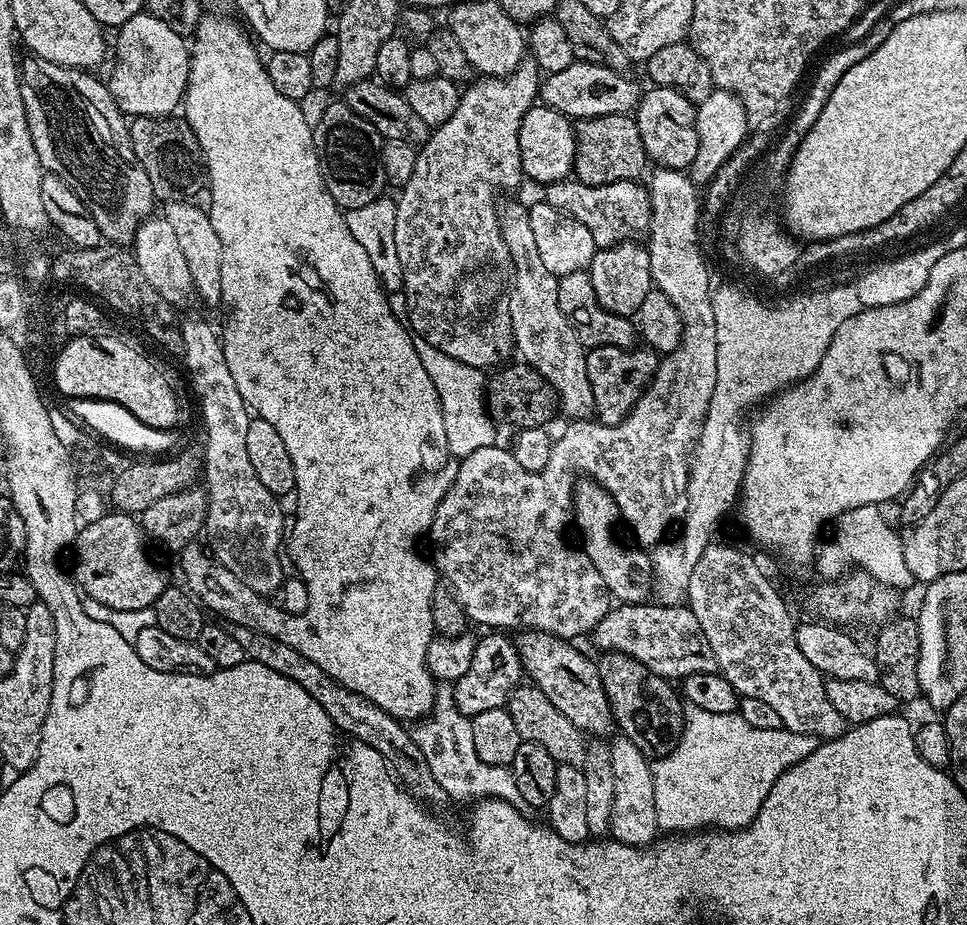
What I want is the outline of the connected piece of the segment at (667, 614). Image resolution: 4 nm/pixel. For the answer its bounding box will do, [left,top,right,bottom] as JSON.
[590,603,717,682]

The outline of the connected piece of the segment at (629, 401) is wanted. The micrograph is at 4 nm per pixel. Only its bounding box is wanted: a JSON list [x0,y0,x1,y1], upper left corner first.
[586,346,657,424]

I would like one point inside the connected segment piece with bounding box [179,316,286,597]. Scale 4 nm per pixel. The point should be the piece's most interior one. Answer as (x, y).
(244, 524)

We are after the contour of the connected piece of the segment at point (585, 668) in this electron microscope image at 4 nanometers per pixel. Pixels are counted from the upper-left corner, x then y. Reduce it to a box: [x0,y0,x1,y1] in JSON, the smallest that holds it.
[514,630,614,738]

